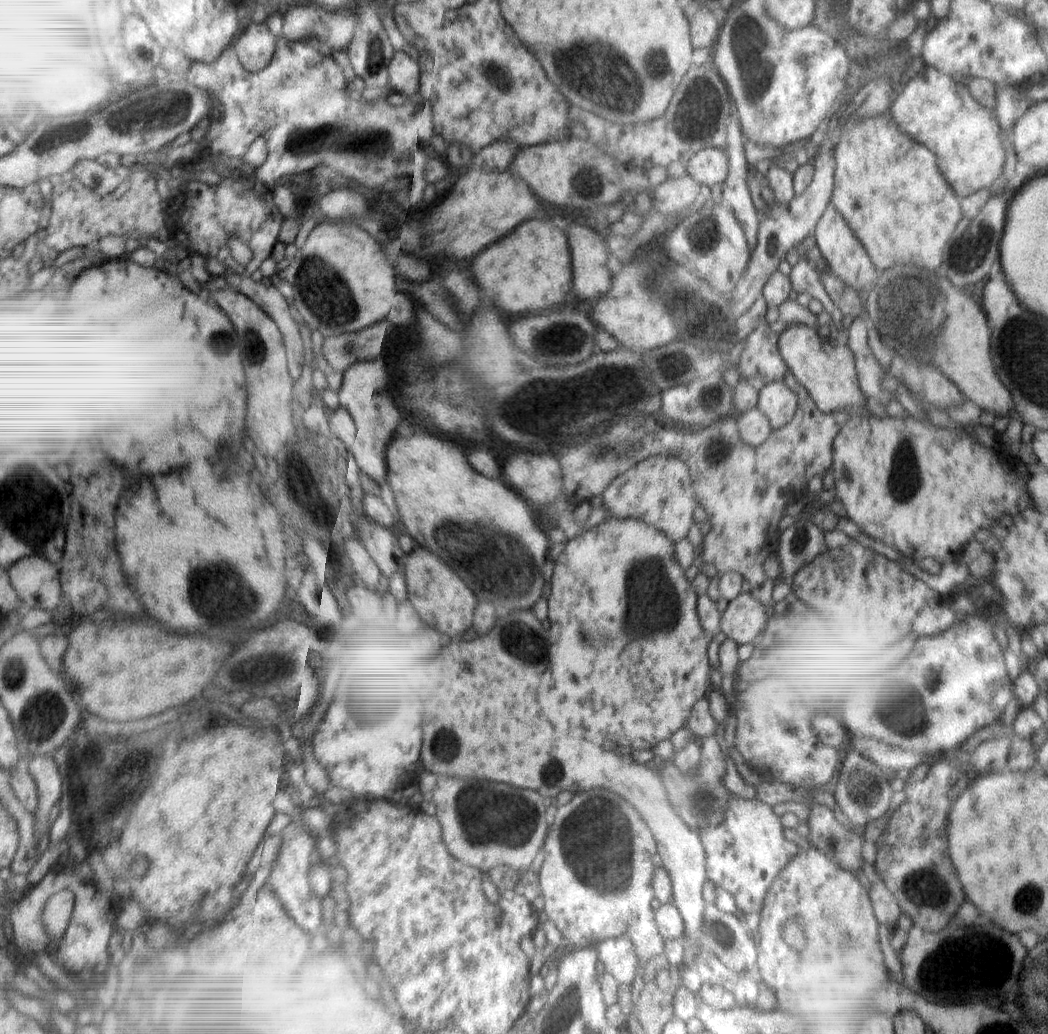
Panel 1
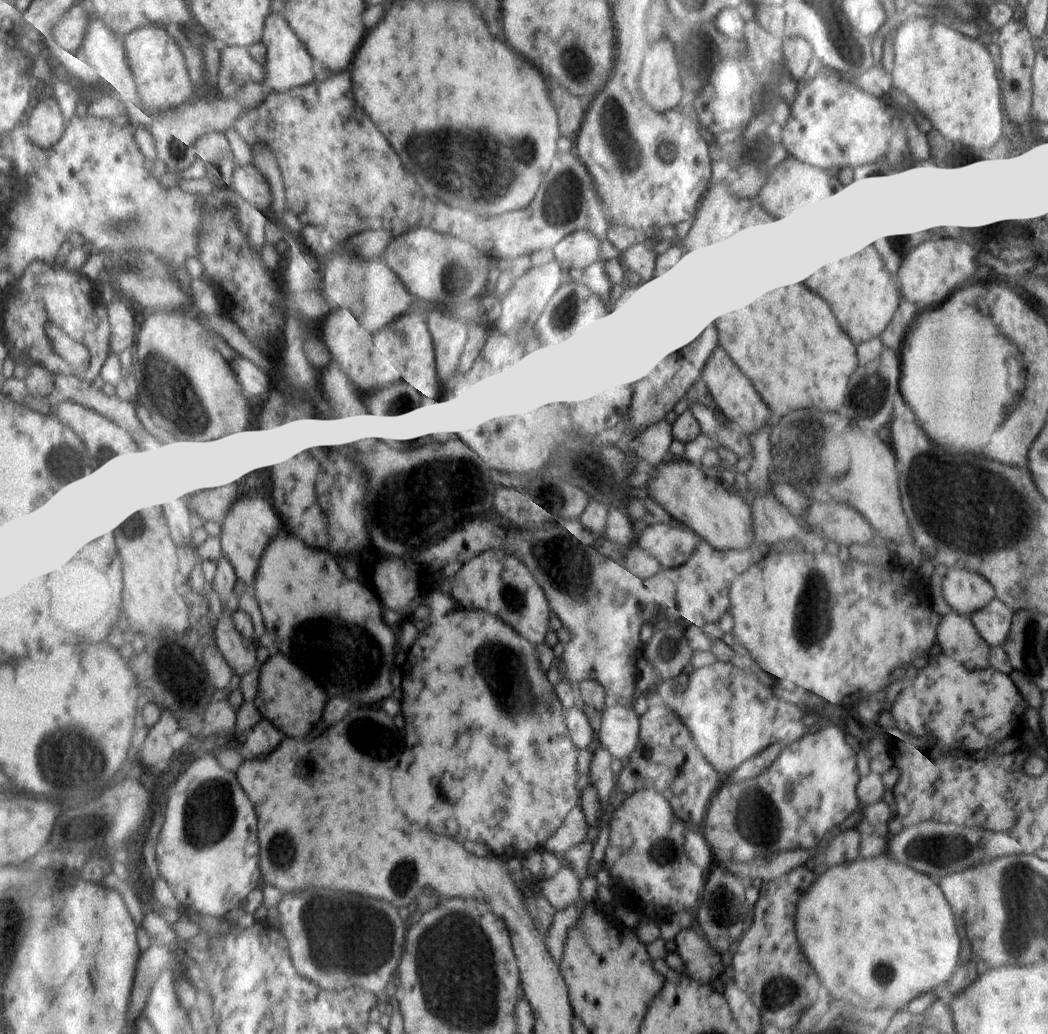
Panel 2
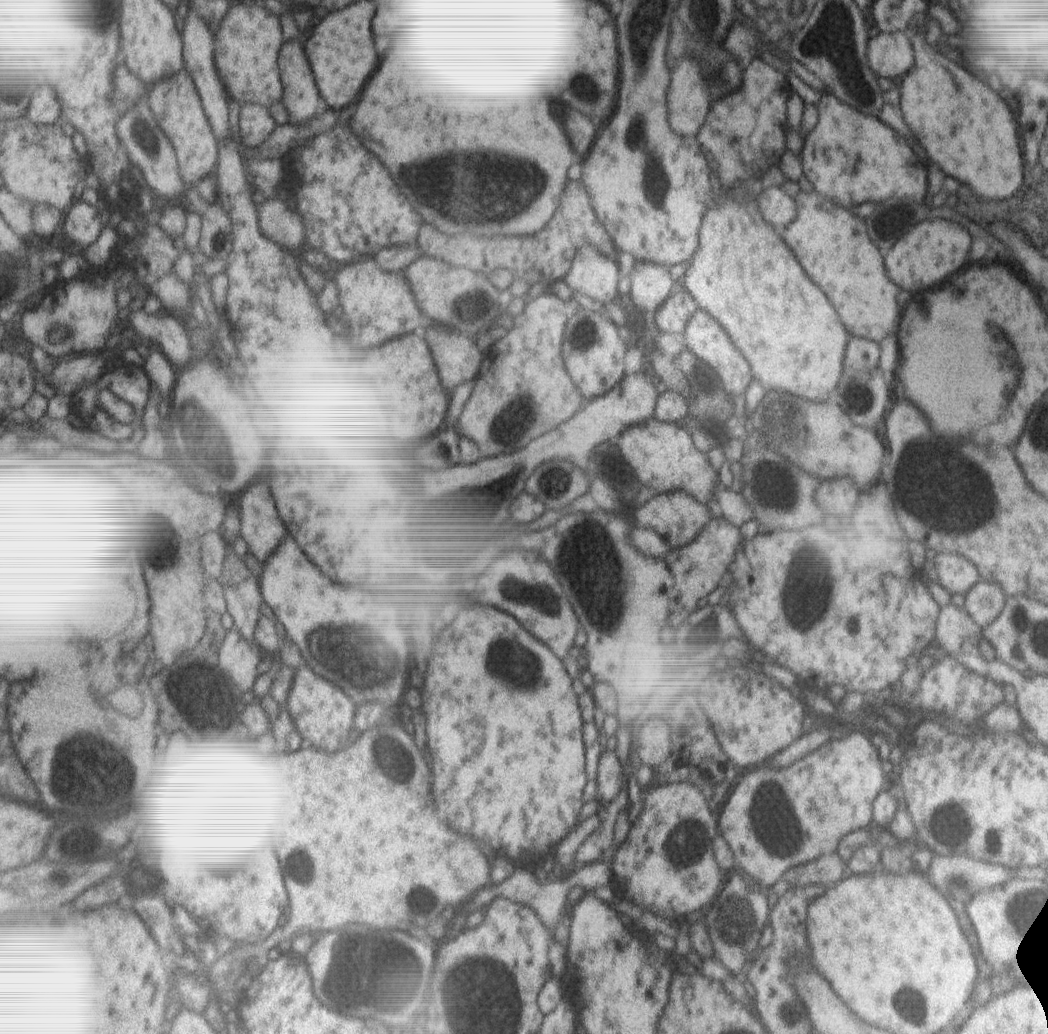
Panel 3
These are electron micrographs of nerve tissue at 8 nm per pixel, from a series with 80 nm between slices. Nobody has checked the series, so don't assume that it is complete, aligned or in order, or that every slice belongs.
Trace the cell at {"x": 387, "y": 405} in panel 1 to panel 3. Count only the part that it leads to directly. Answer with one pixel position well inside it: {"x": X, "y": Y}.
{"x": 261, "y": 529}

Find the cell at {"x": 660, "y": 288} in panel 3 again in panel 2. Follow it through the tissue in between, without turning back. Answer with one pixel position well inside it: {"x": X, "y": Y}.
{"x": 639, "y": 258}

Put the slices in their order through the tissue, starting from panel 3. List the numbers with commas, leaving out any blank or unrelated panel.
3, 2, 1

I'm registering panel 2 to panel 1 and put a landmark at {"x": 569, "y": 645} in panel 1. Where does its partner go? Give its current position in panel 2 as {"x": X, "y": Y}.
{"x": 423, "y": 741}

